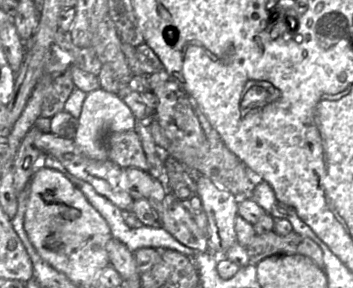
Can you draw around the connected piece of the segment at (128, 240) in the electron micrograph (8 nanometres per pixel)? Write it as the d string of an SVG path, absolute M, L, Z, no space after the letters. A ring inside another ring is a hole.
M41 154L42 159L40 161L40 166L44 166L50 169L54 169L62 173L73 185L75 185L86 197L88 202L91 204L91 206L105 219L105 221L108 223L111 234L114 238L118 239L120 242L122 242L132 253L140 248L154 248L158 250L165 250L170 249L174 251L178 251L179 253L182 253L189 257L194 257L195 250L183 245L179 241L177 241L172 235L170 235L167 231L165 231L161 227L150 227L142 225L139 228L131 228L129 227L124 219L125 212L119 209L116 205L114 205L110 200L108 200L106 197L100 195L94 187L73 176L71 173L69 173L66 168L55 158L52 156L46 156Z

